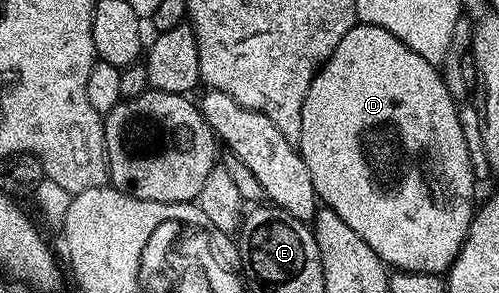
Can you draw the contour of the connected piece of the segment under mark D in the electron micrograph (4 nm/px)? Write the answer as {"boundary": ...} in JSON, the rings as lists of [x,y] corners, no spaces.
{"boundary":[[[358,23],[351,31],[347,31],[347,35],[343,35],[343,39],[339,39],[339,47],[335,47],[335,51],[329,56],[325,66],[317,72],[307,91],[307,99],[303,103],[303,131],[299,152],[307,163],[307,171],[311,171],[311,183],[315,183],[320,204],[335,211],[335,215],[339,215],[343,223],[348,223],[351,231],[359,234],[359,239],[363,239],[363,243],[367,243],[367,247],[371,247],[371,251],[375,251],[375,255],[379,255],[379,259],[384,261],[386,266],[397,271],[441,275],[455,263],[475,216],[473,196],[477,193],[476,187],[473,186],[475,166],[461,126],[459,105],[449,94],[449,86],[442,70],[436,64],[421,58],[415,51],[411,51],[399,39],[395,39],[391,31]]]}

